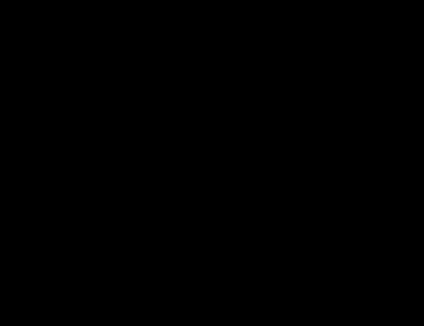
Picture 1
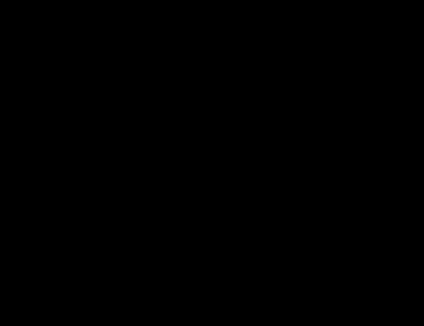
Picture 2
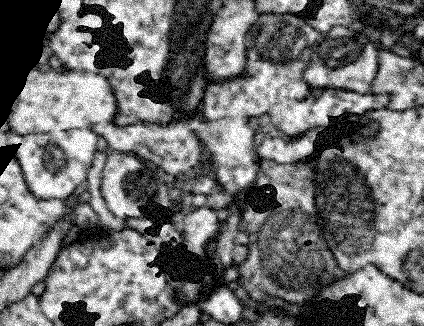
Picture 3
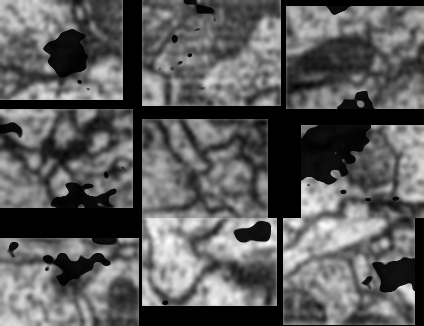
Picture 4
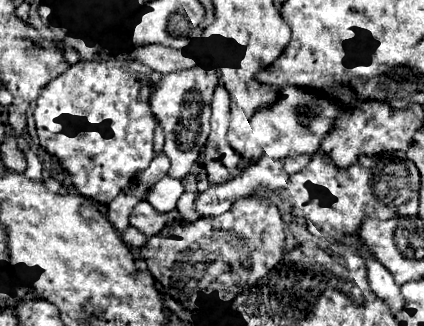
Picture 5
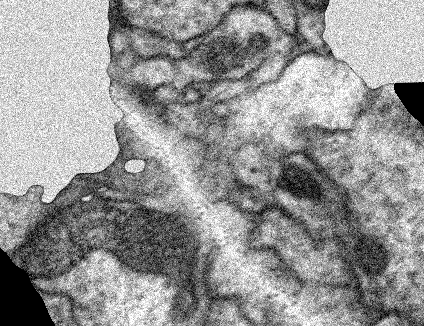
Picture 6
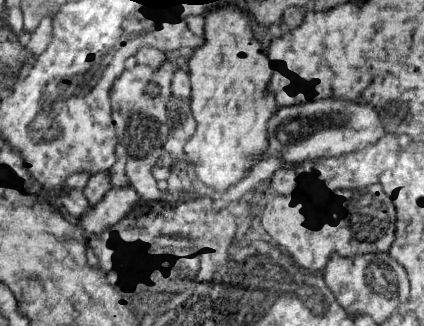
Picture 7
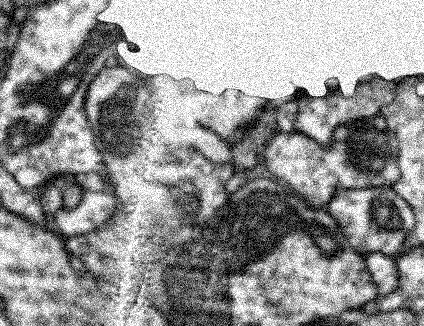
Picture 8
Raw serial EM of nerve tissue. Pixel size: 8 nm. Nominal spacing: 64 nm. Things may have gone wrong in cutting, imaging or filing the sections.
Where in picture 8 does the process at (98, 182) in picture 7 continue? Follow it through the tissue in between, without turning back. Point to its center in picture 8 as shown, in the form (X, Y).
(71, 197)

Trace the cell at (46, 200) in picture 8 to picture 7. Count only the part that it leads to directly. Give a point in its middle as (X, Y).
(74, 201)

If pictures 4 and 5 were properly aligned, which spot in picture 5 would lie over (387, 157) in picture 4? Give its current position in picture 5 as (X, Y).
(415, 175)

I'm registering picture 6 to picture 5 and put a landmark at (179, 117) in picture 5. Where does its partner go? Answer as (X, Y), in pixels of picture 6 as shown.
(236, 43)

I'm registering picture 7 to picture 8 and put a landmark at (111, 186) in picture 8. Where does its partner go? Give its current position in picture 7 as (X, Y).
(128, 185)

